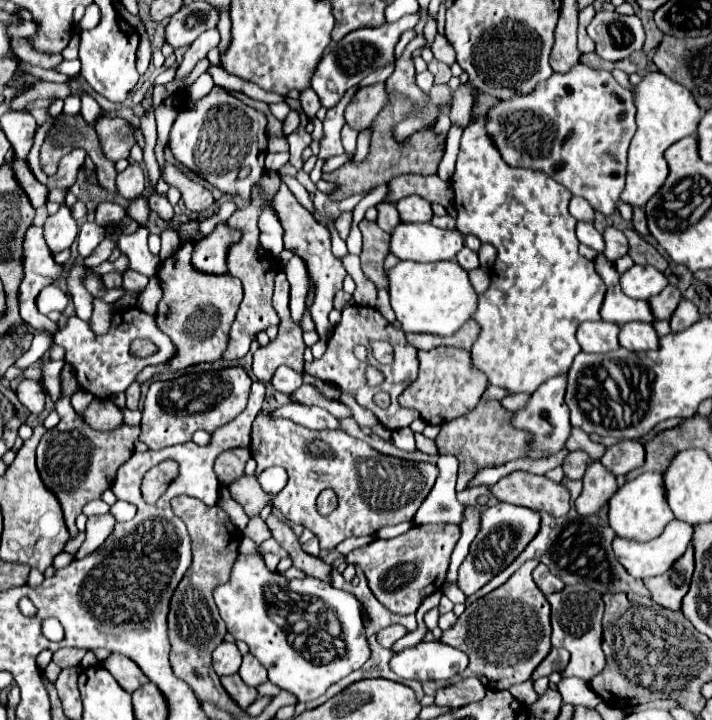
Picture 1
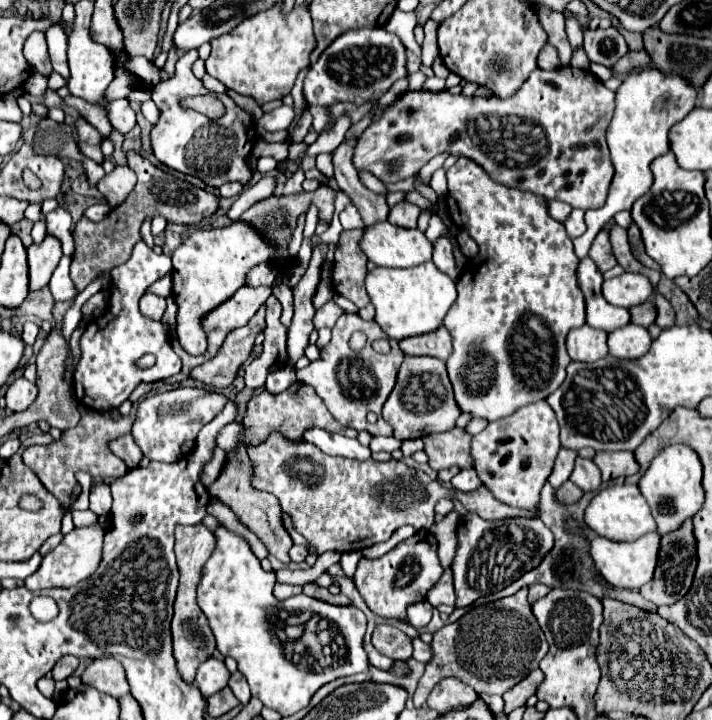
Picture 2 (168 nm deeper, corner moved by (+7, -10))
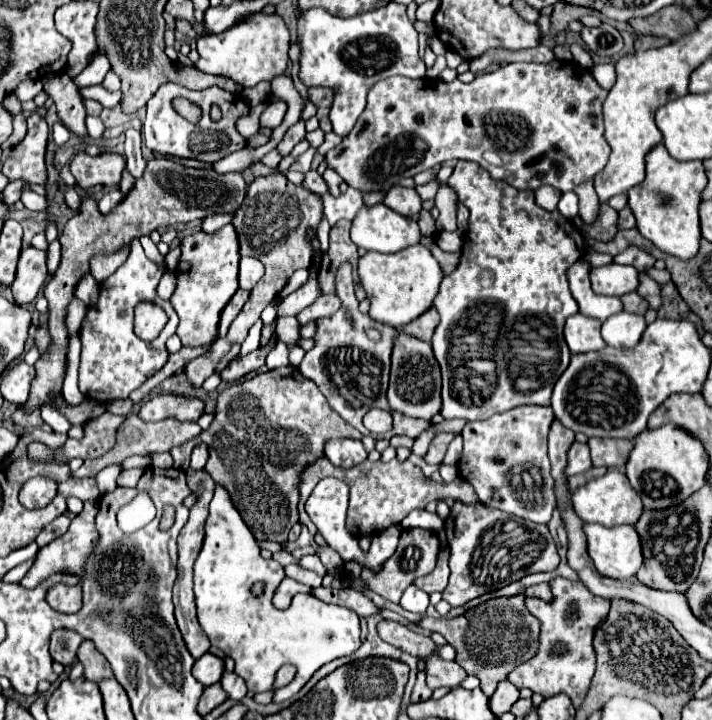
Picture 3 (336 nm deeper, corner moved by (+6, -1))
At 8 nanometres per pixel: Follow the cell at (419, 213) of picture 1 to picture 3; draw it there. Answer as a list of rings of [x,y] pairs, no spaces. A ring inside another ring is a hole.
[[[392,187],[386,197],[384,197],[384,205],[388,205],[390,209],[394,209],[400,215],[412,217],[416,213],[420,213],[422,209],[422,199],[416,193],[416,189],[408,189],[408,187]]]

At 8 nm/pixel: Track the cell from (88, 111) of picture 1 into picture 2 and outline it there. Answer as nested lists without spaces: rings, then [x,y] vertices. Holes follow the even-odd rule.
[[[53,24],[47,32],[47,46],[49,46],[49,56],[51,56],[51,64],[53,70],[59,72],[65,80],[69,80],[69,64],[67,64],[67,34],[59,24]]]

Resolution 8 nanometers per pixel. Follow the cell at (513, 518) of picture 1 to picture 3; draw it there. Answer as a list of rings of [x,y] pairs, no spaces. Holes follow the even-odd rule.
[[[456,501],[454,507],[450,509],[450,515],[444,523],[446,529],[446,537],[448,537],[448,545],[450,545],[450,583],[446,587],[446,591],[442,593],[442,597],[452,605],[452,607],[460,607],[484,593],[496,591],[500,587],[506,587],[526,575],[532,573],[546,573],[546,571],[554,571],[560,563],[554,539],[548,531],[546,525],[538,525],[538,523],[530,523],[518,517],[512,517],[508,513],[502,513],[498,509],[486,507],[482,503],[474,503],[474,505],[466,505],[462,501]]]

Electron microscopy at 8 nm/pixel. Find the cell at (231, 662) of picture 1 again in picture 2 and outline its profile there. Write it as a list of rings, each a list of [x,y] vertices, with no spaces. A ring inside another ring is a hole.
[[[209,658],[205,660],[199,670],[197,670],[197,678],[195,678],[201,694],[205,698],[217,694],[219,690],[223,690],[229,682],[229,670],[225,666],[223,660],[217,660],[217,658]]]

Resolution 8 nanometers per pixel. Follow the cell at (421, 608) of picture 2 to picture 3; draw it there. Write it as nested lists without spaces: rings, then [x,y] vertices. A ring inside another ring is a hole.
[[[410,585],[402,599],[400,599],[400,605],[406,609],[406,611],[412,611],[412,613],[424,613],[426,607],[428,607],[428,593],[424,593],[422,589]]]

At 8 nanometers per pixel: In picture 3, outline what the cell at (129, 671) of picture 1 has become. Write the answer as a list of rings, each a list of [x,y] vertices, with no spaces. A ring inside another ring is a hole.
[[[82,641],[80,649],[78,649],[78,661],[84,665],[84,677],[90,681],[100,681],[100,679],[112,677],[106,657],[90,641]]]

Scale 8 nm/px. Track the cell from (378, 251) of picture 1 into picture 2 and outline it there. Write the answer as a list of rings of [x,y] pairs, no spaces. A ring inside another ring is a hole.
[[[343,230],[339,238],[339,248],[333,260],[333,290],[349,298],[357,308],[367,306],[369,294],[365,292],[367,276],[367,256],[361,254],[359,240],[363,230]]]

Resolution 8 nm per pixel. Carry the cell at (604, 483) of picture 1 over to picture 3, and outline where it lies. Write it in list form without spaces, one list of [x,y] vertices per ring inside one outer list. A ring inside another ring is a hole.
[[[574,441],[574,443],[570,445],[570,451],[568,451],[568,465],[566,465],[566,469],[564,469],[564,475],[566,475],[566,477],[578,475],[578,473],[588,471],[590,467],[592,467],[592,461],[590,461],[588,445]]]

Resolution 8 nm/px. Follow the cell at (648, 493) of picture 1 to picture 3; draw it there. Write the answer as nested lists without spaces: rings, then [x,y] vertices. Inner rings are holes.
[[[608,471],[606,475],[592,479],[590,483],[578,487],[572,493],[572,505],[574,505],[576,515],[580,515],[580,519],[584,519],[584,523],[600,523],[606,527],[624,525],[624,523],[634,525],[644,511],[638,493],[630,487],[626,475],[620,471]]]

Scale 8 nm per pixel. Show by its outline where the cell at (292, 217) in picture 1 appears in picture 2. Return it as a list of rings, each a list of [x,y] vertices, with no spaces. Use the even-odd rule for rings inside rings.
[[[237,220],[237,222],[223,226],[223,228],[195,230],[185,242],[179,244],[179,248],[173,252],[173,298],[179,306],[177,334],[179,334],[181,346],[189,354],[203,354],[207,348],[207,336],[199,324],[201,316],[207,314],[209,310],[213,310],[215,306],[219,306],[229,296],[233,296],[245,284],[245,276],[255,264],[273,262],[275,256],[277,256],[277,248],[273,248],[273,244],[269,244],[269,240],[265,240],[265,236],[261,236],[261,232],[257,232],[257,228],[253,228],[251,224],[245,224],[243,220]]]

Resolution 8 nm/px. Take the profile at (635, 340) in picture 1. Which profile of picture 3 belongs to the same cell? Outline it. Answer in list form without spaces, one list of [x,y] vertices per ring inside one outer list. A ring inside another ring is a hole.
[[[620,311],[602,323],[602,337],[610,347],[636,347],[644,329],[646,321],[642,315]]]

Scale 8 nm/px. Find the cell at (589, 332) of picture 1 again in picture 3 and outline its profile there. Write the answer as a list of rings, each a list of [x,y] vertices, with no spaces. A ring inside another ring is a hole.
[[[576,313],[566,319],[564,325],[564,339],[572,353],[588,353],[588,351],[600,351],[606,347],[602,335],[600,335],[600,321],[586,317],[582,313]]]

